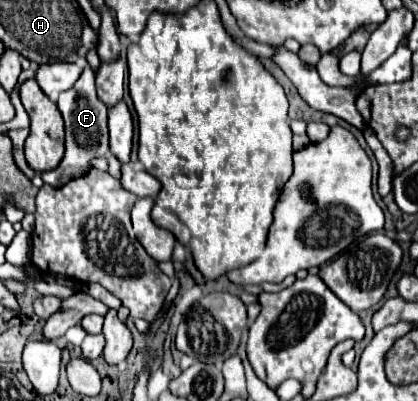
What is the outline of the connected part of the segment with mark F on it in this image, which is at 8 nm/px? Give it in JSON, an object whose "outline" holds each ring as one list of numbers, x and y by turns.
{"outline":[[89,65,85,67,83,77,73,85,73,89,69,89,69,91,59,95,57,107,59,107,63,119,65,119,65,131,67,131,67,137,65,137,65,157,59,163,57,169,41,173,41,179,47,185,53,185,53,187,61,187,61,185,65,185,71,179,85,175,89,171,93,159,105,157,109,153,107,107,97,99,95,77,93,77,93,71,89,69]]}

